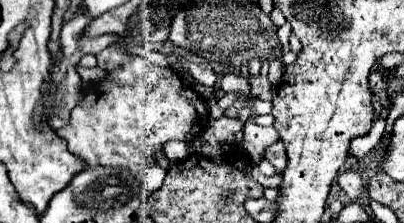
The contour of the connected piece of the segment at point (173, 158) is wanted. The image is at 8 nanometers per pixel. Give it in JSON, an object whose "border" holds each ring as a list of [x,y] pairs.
{"border":[[[169,141],[165,145],[165,155],[171,163],[179,163],[179,161],[189,157],[189,147],[185,143],[179,143],[179,141]]]}

